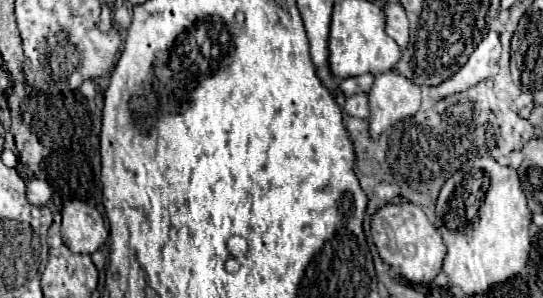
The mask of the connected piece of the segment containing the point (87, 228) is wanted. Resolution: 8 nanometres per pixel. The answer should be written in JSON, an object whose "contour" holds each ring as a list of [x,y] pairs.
{"contour":[[[68,201],[62,209],[62,241],[72,253],[94,253],[108,239],[102,215],[84,201]]]}

